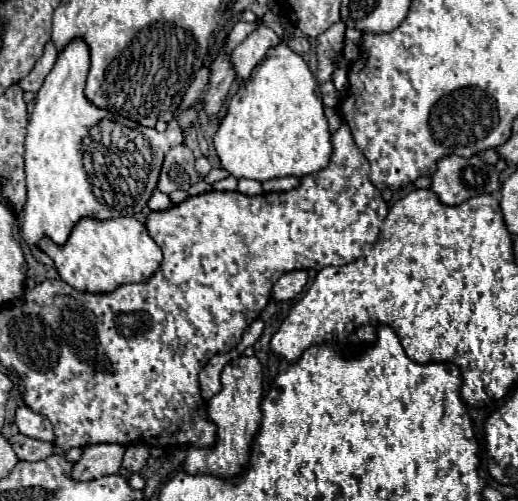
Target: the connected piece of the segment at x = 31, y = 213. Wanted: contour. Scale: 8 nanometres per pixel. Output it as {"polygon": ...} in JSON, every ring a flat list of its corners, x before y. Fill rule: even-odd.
{"polygon":[[75,39,59,53,55,67,45,77,27,123,27,203,23,209,21,235,31,255,47,267,53,267,53,261,39,249,43,237,63,245,75,223,83,217,107,221,139,215,157,187,165,147,169,149,165,133,139,127,127,119,121,123,111,111,91,105,83,93,87,71,89,47,81,39]]}

